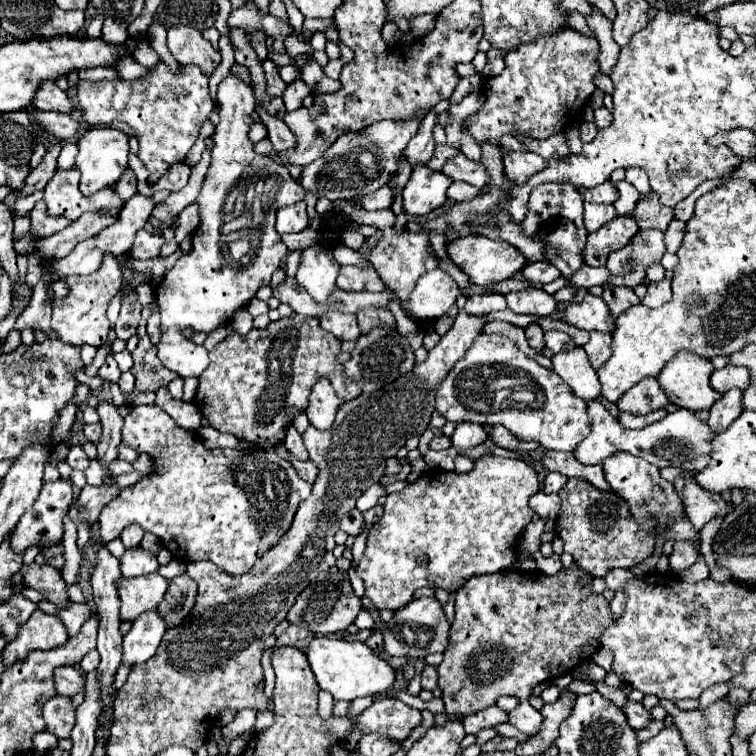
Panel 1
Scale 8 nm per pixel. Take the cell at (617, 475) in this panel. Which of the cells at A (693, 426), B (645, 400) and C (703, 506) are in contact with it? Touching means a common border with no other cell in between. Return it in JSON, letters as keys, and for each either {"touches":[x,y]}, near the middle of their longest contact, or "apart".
{"A":{"touches":[634,456]},"B":"apart","C":{"touches":[692,525]}}

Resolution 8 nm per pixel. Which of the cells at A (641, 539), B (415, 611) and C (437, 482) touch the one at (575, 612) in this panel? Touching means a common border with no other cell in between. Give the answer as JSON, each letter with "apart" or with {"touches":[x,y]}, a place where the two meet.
{"A":{"touches":[584,569]},"B":{"touches":[447,638]},"C":{"touches":[483,574]}}

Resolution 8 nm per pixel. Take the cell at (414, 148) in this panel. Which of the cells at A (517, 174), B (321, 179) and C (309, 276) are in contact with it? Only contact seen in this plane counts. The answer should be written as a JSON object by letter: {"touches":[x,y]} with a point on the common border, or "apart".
{"A":"apart","B":{"touches":[413,136]},"C":"apart"}

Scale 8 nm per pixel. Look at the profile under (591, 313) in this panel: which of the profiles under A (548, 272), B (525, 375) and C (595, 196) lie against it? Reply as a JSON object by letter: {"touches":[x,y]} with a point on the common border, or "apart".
{"A":"apart","B":"apart","C":"apart"}

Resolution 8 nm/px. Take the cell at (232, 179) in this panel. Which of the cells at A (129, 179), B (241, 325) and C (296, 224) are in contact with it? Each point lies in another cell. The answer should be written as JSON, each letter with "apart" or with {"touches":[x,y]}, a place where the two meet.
{"A":"apart","B":{"touches":[236,312]},"C":{"touches":[289,205]}}

